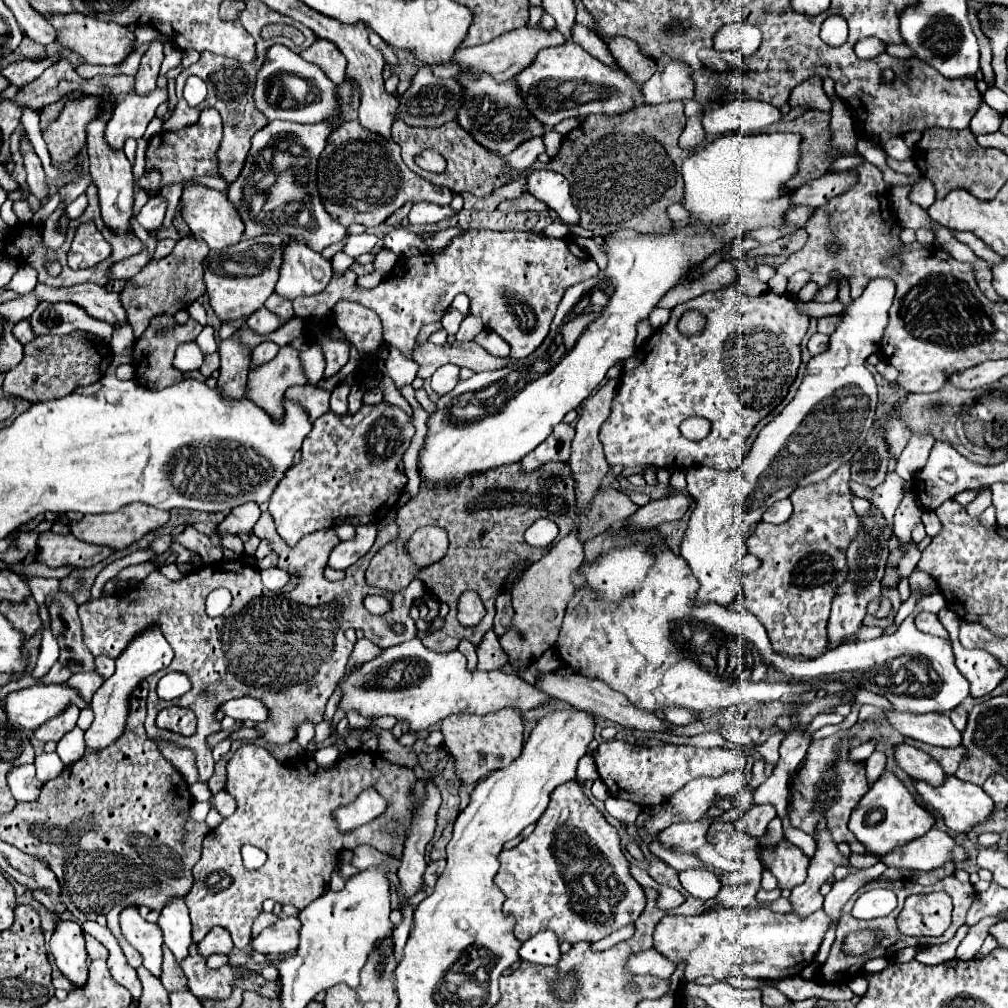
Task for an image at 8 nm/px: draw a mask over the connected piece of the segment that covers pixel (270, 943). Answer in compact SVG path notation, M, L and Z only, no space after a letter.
M281 917L275 925L263 929L261 935L251 941L251 947L253 951L259 951L263 955L287 955L299 947L299 931L301 931L301 921L297 917Z

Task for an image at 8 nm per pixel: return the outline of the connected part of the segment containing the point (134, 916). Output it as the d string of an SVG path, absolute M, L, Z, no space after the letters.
M125 909L121 915L123 937L143 955L143 965L155 977L161 977L163 935L157 923L145 921L137 909Z

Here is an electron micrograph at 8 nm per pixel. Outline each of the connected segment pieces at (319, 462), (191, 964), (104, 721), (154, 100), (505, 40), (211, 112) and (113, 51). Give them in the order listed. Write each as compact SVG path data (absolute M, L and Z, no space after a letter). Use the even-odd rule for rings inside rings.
M385 401L379 405L363 405L355 414L346 413L339 417L329 411L321 415L313 423L313 431L309 433L309 437L303 441L301 461L287 471L277 491L271 495L271 517L275 521L277 533L285 539L287 545L295 545L307 533L331 529L341 523L367 525L383 521L407 485L407 475L399 471L399 449L403 461L413 435L415 425L411 415Z
M191 943L189 955L185 957L185 963L181 963L181 967L187 973L189 991L195 997L225 999L225 997L231 995L235 971L231 967L209 969L205 965L205 957L197 951L197 943Z
M159 629L143 631L141 635L137 635L133 639L133 643L129 643L129 647L117 659L117 671L93 695L91 709L95 711L95 721L85 731L87 747L99 751L99 749L107 747L109 743L113 743L113 739L117 739L121 735L121 731L125 729L125 719L127 719L127 711L129 711L129 695L131 695L131 691L147 675L153 675L153 673L165 669L171 663L171 659L173 659L173 649L169 647L169 643L165 641L165 637L161 635ZM115 711L117 711L117 715L115 715Z
M155 89L147 95L129 93L125 95L117 107L111 113L111 119L107 123L107 143L115 149L121 149L127 137L141 137L149 125L149 121L155 117L155 111L161 103L169 101L167 89Z
M521 27L515 31L509 31L489 43L483 45L475 45L475 47L463 47L455 53L455 61L461 63L467 71L479 73L479 71L487 71L489 75L493 75L499 81L511 79L517 73L521 73L525 67L529 67L529 63L533 63L533 57L537 57L537 53L545 47L553 47L553 45L561 45L565 43L565 35L561 35L557 29L545 31L543 27Z
M205 109L197 125L181 131L161 131L151 137L145 151L145 171L157 169L161 173L161 187L171 183L183 183L197 175L217 177L215 153L221 143L221 117L215 109Z
M69 13L69 15L55 15L47 19L55 29L57 29L57 43L83 57L85 63L93 63L93 65L119 65L121 61L125 61L133 51L135 51L135 33L129 31L123 25L117 23L105 23L81 13Z

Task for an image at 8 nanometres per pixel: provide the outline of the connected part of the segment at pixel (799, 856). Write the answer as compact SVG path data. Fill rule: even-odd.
M785 839L775 851L761 847L761 861L777 877L779 889L793 889L795 885L801 885L809 869L809 857Z

